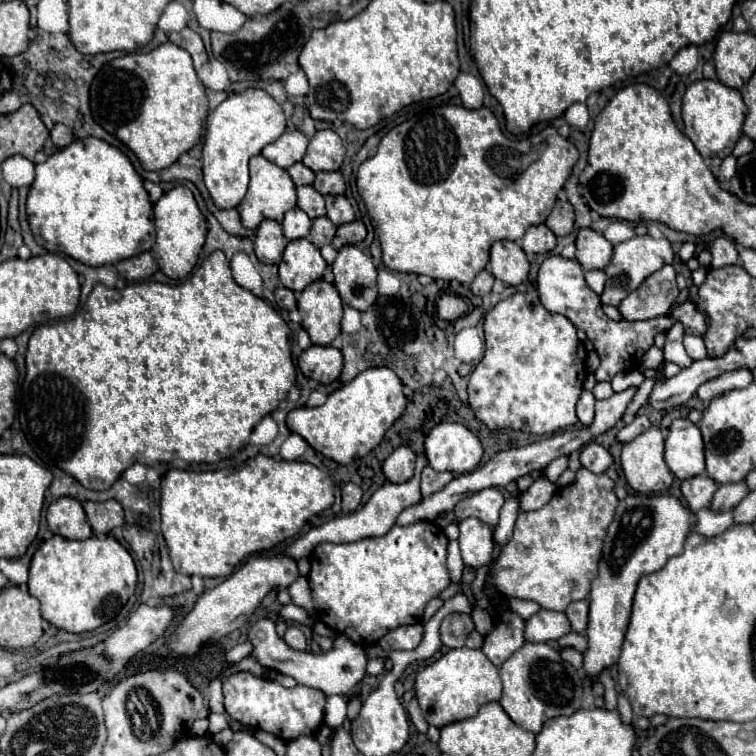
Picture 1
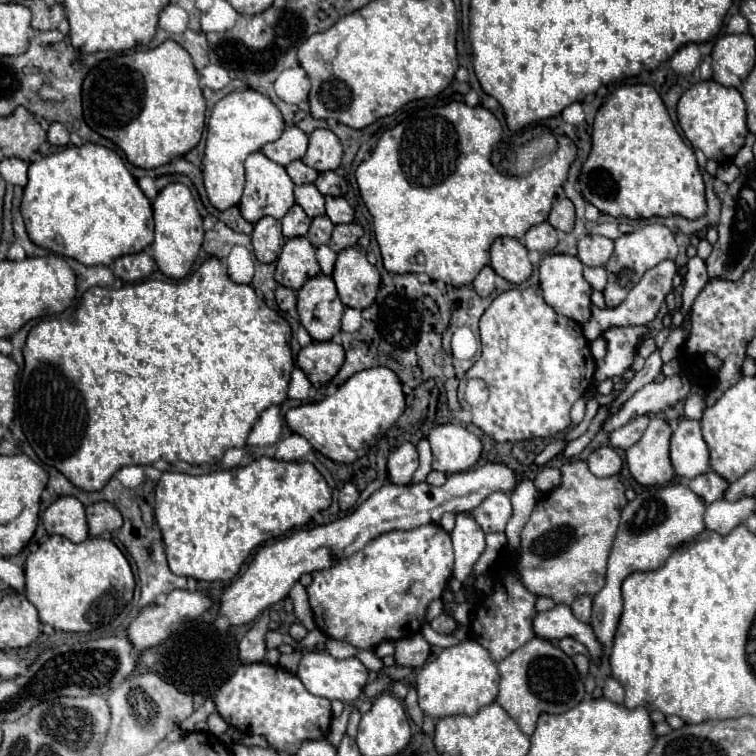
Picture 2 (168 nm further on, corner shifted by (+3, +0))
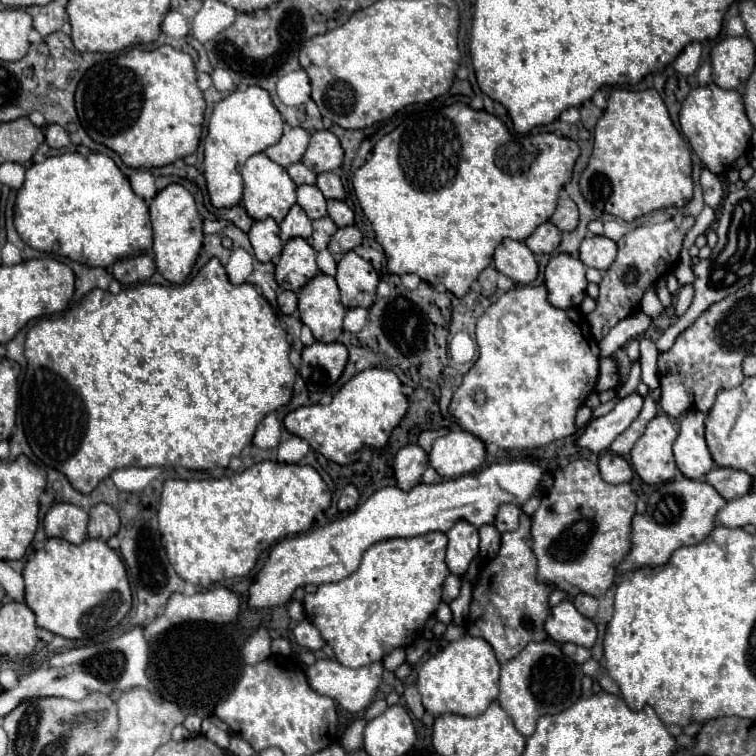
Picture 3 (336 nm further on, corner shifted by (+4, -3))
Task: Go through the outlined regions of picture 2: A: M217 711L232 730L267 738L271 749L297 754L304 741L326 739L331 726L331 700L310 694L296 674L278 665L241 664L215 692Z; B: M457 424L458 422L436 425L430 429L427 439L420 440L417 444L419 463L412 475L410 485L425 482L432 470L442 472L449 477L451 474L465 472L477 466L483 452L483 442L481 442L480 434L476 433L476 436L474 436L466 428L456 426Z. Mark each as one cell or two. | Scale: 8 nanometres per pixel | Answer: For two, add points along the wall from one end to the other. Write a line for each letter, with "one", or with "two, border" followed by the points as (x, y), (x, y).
A: one
B: two, border (427, 438), (432, 454), (430, 464), (432, 469)

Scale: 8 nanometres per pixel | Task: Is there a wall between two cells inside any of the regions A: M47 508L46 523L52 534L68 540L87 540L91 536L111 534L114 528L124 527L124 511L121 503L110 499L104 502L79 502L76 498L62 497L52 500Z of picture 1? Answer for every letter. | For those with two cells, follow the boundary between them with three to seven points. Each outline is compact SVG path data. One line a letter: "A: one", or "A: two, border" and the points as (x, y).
A: two, border (82, 503), (86, 520), (94, 533)

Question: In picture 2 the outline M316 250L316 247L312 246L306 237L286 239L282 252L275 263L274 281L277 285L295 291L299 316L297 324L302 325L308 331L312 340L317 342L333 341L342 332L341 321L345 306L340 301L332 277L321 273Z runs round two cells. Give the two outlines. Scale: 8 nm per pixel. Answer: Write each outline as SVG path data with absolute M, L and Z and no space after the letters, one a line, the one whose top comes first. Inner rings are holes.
M306 237L286 239L275 263L273 275L277 285L298 291L310 278L321 274L316 250Z
M318 274L295 291L299 320L313 341L333 341L341 334L342 305L331 276Z

